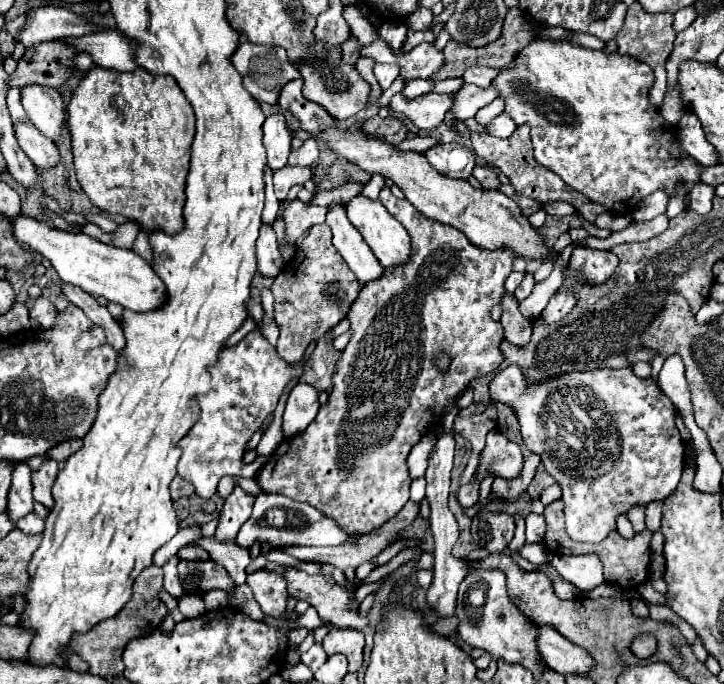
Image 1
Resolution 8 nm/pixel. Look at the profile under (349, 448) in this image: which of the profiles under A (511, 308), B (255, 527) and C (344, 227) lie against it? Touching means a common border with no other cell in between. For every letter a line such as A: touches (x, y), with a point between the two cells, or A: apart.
A: touches (503, 330)
B: touches (315, 508)
C: touches (375, 279)

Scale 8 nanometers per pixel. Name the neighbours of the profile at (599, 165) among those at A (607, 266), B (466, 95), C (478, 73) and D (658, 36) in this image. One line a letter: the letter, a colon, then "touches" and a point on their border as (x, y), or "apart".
A: apart
B: touches (496, 89)
C: touches (505, 69)
D: touches (635, 58)

